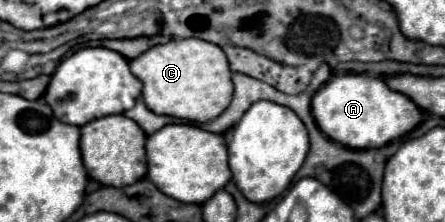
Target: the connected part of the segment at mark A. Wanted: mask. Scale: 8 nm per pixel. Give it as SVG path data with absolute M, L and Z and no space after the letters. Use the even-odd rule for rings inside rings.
M341 73L333 75L311 101L311 113L317 127L335 143L349 149L377 149L403 137L421 123L421 109L405 95L387 87L383 79Z

